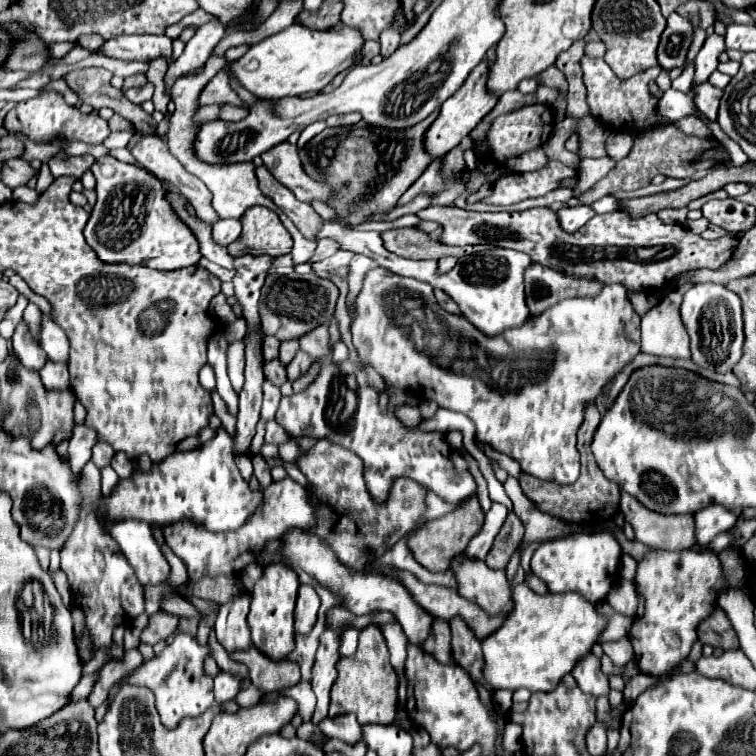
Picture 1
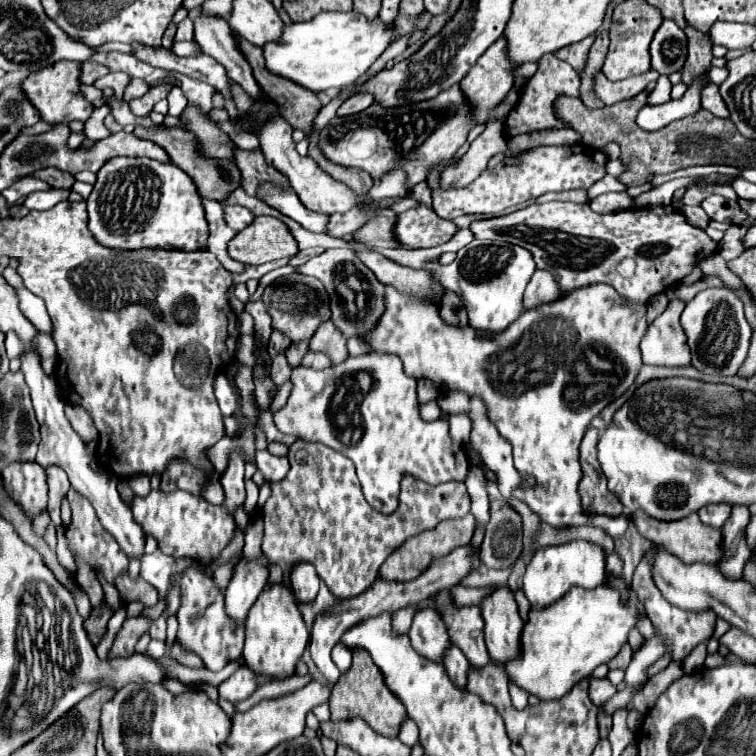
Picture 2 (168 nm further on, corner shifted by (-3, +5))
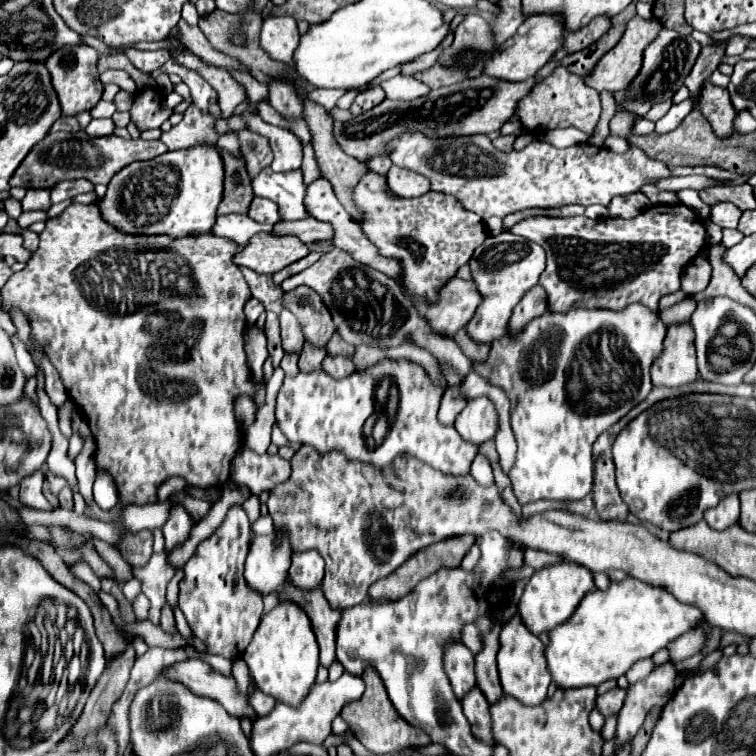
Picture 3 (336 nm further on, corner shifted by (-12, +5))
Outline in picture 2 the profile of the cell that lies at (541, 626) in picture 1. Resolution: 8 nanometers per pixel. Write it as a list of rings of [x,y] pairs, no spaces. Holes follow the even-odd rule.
[[[601,585],[599,589],[569,589],[567,597],[559,599],[555,605],[547,609],[531,609],[529,617],[523,625],[523,637],[519,639],[519,657],[515,661],[507,661],[507,675],[527,693],[537,695],[539,699],[559,699],[571,691],[575,683],[593,673],[593,669],[601,663],[607,663],[617,655],[621,645],[627,641],[629,629],[635,625],[637,617],[643,615],[643,605],[637,601],[635,593],[631,593],[629,605],[621,605],[621,597],[609,585]]]

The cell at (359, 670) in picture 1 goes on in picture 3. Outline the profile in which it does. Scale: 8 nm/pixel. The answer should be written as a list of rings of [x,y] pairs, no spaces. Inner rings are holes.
[[[368,667],[362,675],[362,681],[366,683],[366,691],[364,695],[354,701],[354,703],[348,703],[344,705],[342,709],[342,719],[350,725],[354,737],[374,755],[388,755],[388,753],[394,753],[398,749],[406,749],[406,747],[424,747],[424,745],[430,745],[430,737],[418,729],[418,727],[412,727],[408,725],[394,709],[394,705],[390,703],[388,695],[386,695],[386,689],[378,677],[378,673]]]

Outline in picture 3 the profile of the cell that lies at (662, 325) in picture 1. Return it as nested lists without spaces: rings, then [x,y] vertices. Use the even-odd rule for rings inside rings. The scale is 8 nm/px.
[[[672,325],[664,341],[664,353],[652,365],[654,387],[680,387],[698,379],[692,327]]]

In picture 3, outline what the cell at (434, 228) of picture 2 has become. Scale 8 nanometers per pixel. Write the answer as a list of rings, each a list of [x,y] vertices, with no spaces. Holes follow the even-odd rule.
[[[374,171],[360,177],[358,185],[352,189],[352,201],[362,213],[362,233],[376,245],[380,255],[398,259],[404,291],[424,303],[438,303],[442,285],[456,277],[458,269],[472,259],[474,249],[488,237],[484,221],[476,217],[476,213],[464,209],[456,197],[428,191],[414,199],[394,201],[388,193],[386,177]],[[394,245],[404,253],[394,253]]]

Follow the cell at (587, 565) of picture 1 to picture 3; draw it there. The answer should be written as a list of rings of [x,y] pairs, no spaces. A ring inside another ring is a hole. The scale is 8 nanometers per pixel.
[[[558,563],[552,567],[544,567],[540,571],[536,571],[524,587],[524,593],[520,597],[518,603],[518,611],[520,617],[524,621],[524,625],[528,625],[528,629],[534,635],[540,633],[548,633],[552,631],[556,625],[562,625],[564,621],[568,621],[568,617],[572,617],[572,613],[576,611],[576,605],[582,601],[582,597],[586,593],[590,593],[592,589],[596,589],[592,573],[588,569],[584,569],[582,565],[576,563]]]

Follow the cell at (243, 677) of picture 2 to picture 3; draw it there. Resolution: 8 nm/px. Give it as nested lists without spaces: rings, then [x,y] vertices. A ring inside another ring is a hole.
[[[258,689],[254,691],[254,695],[250,695],[250,705],[256,709],[256,713],[260,717],[266,717],[268,713],[272,713],[274,705],[276,705],[276,699],[274,697],[268,697],[264,693],[260,693]]]

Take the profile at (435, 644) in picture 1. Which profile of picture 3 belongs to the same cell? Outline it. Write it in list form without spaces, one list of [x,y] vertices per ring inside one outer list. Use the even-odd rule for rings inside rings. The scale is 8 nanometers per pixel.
[[[476,687],[470,693],[466,693],[466,697],[462,699],[462,707],[464,707],[464,715],[472,727],[472,733],[476,739],[494,745],[494,737],[492,737],[492,719],[490,719],[490,705],[484,699],[482,691]]]

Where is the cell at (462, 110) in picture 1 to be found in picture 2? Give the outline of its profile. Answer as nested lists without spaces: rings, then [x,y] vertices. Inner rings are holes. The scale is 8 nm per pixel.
[[[501,37],[479,57],[475,67],[463,77],[459,85],[463,89],[463,97],[467,97],[467,103],[471,105],[471,113],[475,113],[475,121],[473,121],[475,125],[487,123],[489,113],[507,97],[507,93],[513,87],[513,77],[511,77],[513,69],[515,65],[507,59],[507,41]]]

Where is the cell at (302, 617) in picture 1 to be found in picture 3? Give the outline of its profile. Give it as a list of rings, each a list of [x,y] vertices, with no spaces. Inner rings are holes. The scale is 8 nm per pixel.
[[[316,551],[294,553],[290,579],[300,589],[316,589],[324,577],[324,559]]]

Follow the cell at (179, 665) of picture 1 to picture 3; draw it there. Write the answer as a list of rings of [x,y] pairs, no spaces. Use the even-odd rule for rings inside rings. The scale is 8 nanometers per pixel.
[[[232,505],[224,523],[198,545],[196,553],[184,565],[184,579],[180,581],[178,607],[192,633],[204,637],[208,647],[222,647],[222,657],[226,659],[244,655],[262,617],[262,595],[244,581],[244,559],[250,539],[252,531],[246,511],[242,505]]]

